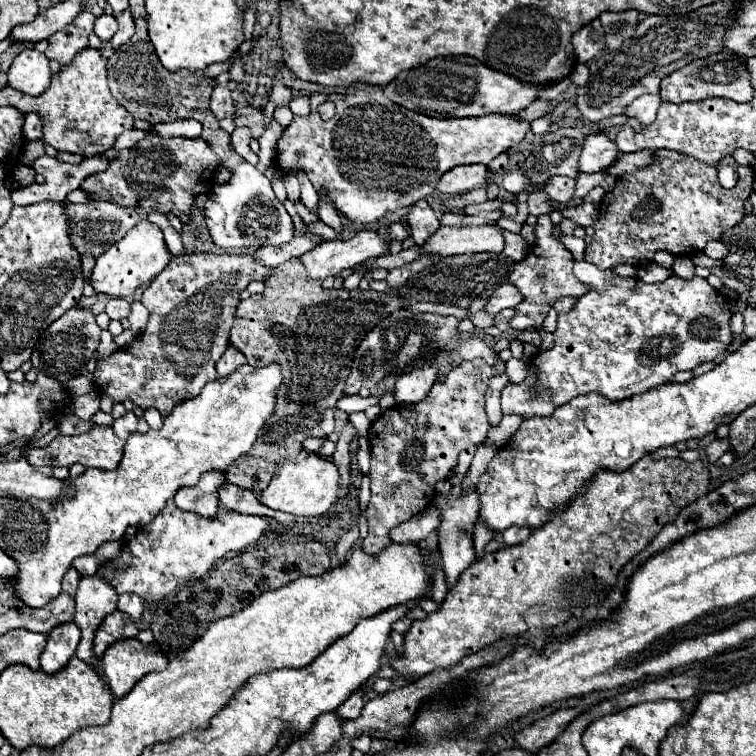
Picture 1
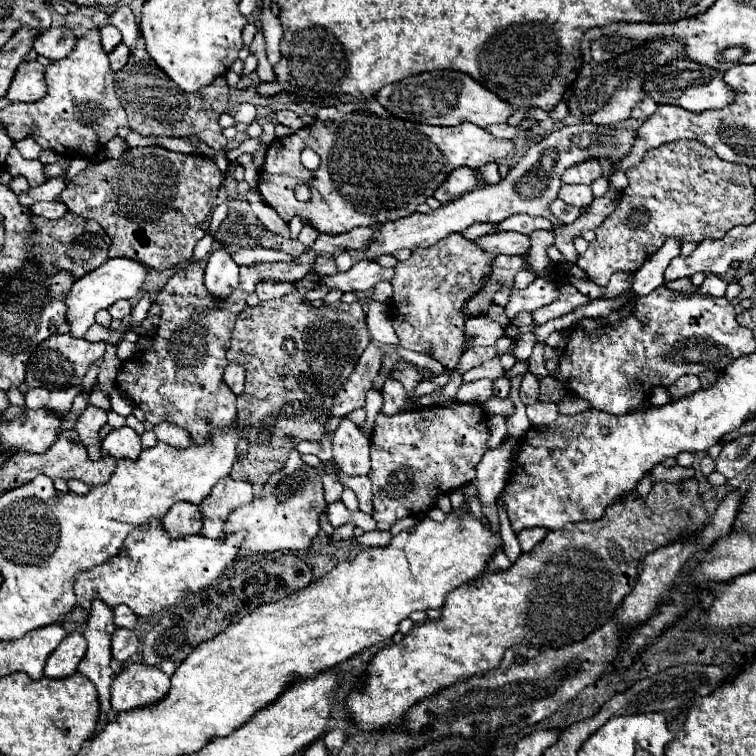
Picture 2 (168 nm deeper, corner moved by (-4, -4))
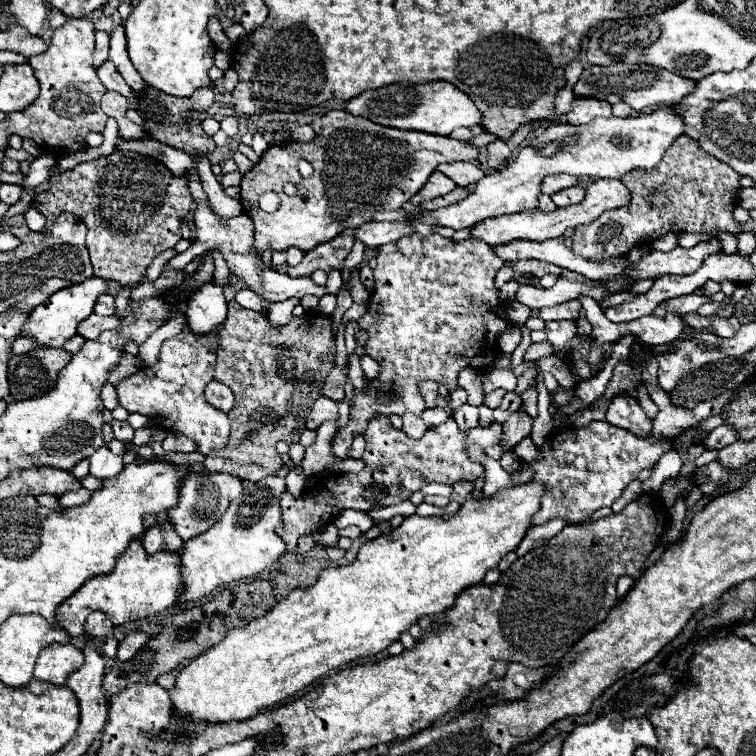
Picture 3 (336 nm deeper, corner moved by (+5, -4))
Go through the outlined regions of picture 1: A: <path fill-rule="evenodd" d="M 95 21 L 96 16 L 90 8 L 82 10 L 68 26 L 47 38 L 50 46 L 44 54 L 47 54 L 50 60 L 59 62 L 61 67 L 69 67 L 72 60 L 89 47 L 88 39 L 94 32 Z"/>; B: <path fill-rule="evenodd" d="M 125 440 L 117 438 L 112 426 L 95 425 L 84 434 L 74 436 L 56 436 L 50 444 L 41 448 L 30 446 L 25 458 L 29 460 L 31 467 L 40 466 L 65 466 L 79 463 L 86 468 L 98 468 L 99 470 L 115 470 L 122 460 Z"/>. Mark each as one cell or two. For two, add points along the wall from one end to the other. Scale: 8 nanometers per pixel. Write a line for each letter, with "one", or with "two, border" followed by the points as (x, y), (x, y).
A: one
B: one

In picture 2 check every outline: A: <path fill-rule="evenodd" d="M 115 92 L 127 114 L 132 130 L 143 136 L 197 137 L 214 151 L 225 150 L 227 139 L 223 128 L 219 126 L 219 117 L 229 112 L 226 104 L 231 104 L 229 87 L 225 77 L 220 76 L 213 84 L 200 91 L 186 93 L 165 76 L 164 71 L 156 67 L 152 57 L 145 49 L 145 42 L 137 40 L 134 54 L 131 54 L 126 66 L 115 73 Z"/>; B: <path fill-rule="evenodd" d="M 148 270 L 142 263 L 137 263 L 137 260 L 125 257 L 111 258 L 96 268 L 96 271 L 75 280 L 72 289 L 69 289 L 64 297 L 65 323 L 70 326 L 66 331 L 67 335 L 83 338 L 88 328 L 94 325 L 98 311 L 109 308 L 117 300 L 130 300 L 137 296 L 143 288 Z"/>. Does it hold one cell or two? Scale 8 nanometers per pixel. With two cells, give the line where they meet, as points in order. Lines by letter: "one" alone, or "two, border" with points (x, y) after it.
A: one
B: one

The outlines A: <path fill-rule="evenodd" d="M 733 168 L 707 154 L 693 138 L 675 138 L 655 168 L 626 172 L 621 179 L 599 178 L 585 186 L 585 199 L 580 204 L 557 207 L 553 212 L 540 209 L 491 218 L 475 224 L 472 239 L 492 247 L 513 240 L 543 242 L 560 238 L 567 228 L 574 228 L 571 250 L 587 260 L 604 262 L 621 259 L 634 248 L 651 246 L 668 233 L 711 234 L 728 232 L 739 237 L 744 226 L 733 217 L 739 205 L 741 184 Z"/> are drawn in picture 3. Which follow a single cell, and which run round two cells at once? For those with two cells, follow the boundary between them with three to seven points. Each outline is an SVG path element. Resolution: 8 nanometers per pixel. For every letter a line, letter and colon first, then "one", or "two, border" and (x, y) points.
A: two, border (620, 179), (629, 193), (628, 202), (606, 209), (589, 223), (574, 229)

